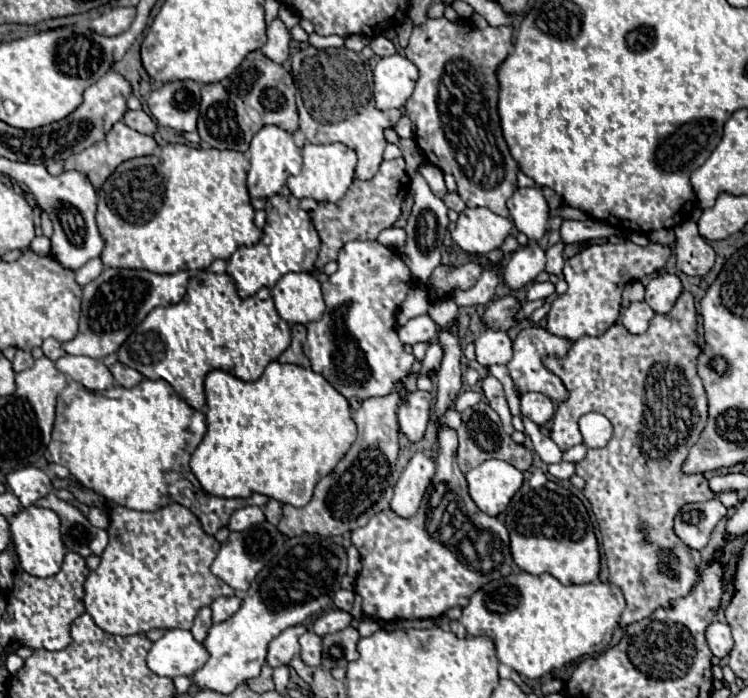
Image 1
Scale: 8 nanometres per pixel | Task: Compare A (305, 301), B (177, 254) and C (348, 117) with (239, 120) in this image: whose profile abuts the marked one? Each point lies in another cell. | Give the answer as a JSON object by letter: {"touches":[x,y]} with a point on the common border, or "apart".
{"A":"apart","B":{"touches":[225,149]},"C":{"touches":[297,84]}}

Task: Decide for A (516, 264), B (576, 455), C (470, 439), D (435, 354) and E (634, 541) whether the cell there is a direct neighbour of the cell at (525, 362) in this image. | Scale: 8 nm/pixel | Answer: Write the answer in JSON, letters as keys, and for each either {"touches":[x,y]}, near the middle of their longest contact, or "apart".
{"A":"apart","B":"apart","C":"apart","D":"apart","E":{"touches":[555,373]}}

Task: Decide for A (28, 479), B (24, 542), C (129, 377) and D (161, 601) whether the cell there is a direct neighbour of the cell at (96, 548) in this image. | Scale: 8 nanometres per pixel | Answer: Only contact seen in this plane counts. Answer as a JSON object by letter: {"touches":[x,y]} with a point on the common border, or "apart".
{"A":{"touches":[43,496]},"B":{"touches":[59,523]},"C":"apart","D":{"touches":[107,542]}}

